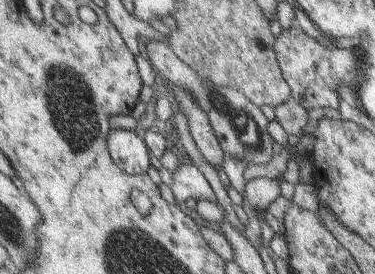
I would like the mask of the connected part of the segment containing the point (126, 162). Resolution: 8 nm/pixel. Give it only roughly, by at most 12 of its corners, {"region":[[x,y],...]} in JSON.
{"region":[[114,129],[110,151],[125,172],[147,175],[151,152],[137,131]]}

